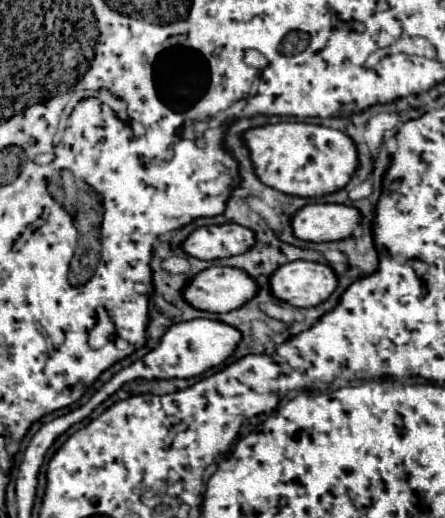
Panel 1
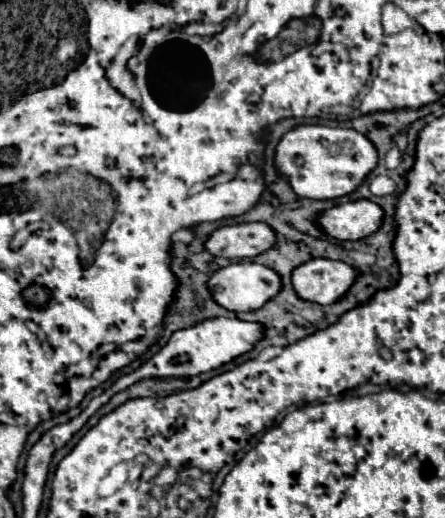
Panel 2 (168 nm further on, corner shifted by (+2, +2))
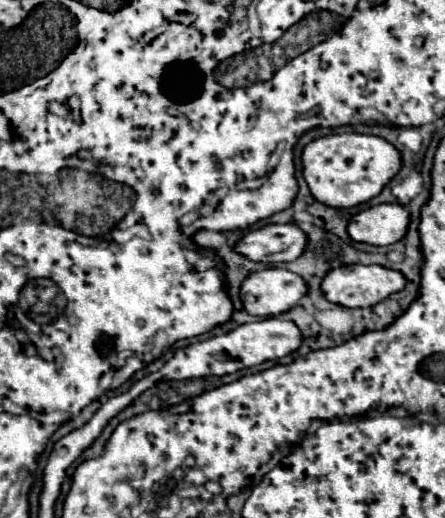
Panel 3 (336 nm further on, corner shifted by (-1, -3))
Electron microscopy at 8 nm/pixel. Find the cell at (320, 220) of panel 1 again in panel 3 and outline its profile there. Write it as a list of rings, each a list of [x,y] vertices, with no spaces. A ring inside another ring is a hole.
[[[383,203],[357,213],[347,231],[353,241],[369,245],[391,245],[405,237],[409,211],[399,203]]]

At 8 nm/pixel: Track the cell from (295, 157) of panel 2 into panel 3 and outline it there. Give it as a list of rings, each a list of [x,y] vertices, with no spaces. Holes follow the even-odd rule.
[[[343,133],[311,141],[303,151],[303,175],[311,195],[337,209],[349,209],[377,197],[401,171],[401,153],[383,137]]]

